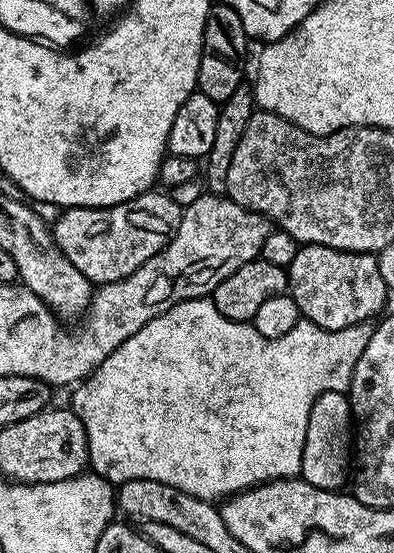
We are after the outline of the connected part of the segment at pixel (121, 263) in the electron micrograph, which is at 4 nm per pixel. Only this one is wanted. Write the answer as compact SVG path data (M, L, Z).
M150 189L144 195L114 207L66 207L51 225L55 245L59 245L63 257L67 257L67 261L71 261L71 265L75 265L75 269L79 269L79 273L83 273L83 277L93 284L118 283L123 277L135 273L143 261L151 261L151 257L155 257L155 253L159 253L168 245L171 237L175 237L183 207L169 195L172 194Z

